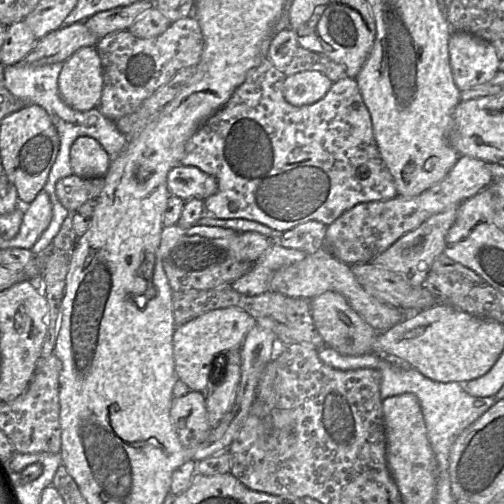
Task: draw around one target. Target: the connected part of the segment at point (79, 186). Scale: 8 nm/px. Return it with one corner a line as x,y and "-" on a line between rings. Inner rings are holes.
72,174
57,181
55,193
61,205
72,214
88,200
96,200
103,187
103,177
81,178

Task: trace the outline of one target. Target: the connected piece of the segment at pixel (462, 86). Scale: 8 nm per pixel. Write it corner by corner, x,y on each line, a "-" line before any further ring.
452,31
448,50
453,80
460,92
488,82
499,70
494,47
467,32

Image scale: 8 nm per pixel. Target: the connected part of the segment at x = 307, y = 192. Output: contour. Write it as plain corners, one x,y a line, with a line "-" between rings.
262,57
247,72
244,82
234,90
229,100
211,115
186,142
180,165
197,167
215,177
218,183
217,192
204,200
206,213
217,219
248,219
266,225
276,232
283,232
310,220
319,221
328,226
356,204
395,197
397,189
394,179
380,156
374,139
371,117
363,102
356,79
345,77
332,82
329,91
320,100
308,105
294,106
289,104
283,96
285,77
283,71
276,68
269,59

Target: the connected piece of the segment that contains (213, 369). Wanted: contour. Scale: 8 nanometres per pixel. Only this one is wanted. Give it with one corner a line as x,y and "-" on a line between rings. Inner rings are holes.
225,308
209,311
177,327
173,335
173,353
178,380
184,382
190,391
203,394
210,387
216,387
222,381
226,367
225,355
220,356
229,350
241,349
245,336
256,324
247,312

